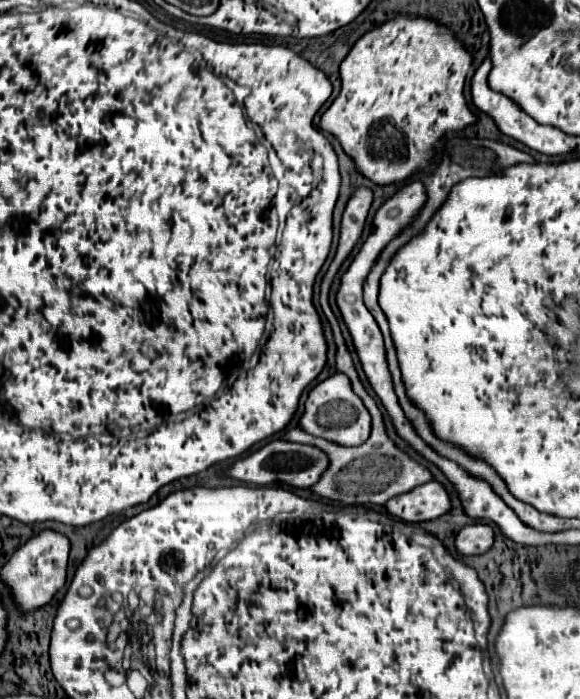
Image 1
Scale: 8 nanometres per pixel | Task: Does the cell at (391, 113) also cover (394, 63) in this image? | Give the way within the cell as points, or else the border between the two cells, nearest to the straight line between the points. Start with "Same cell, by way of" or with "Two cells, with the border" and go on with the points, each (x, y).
Same cell, by way of (396, 88)

